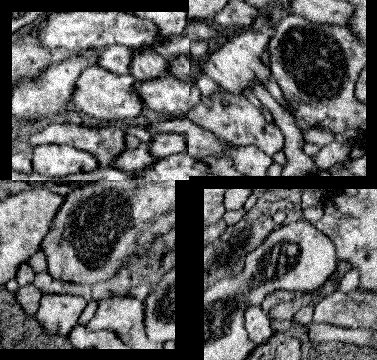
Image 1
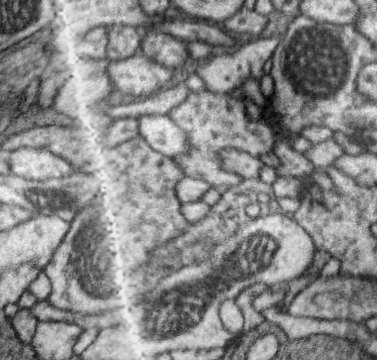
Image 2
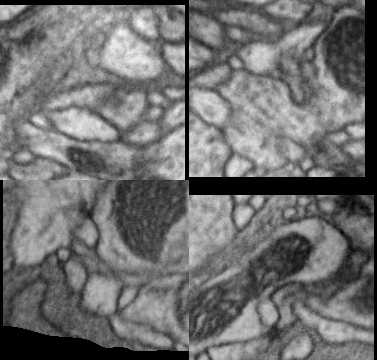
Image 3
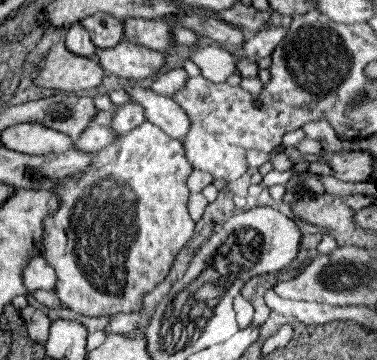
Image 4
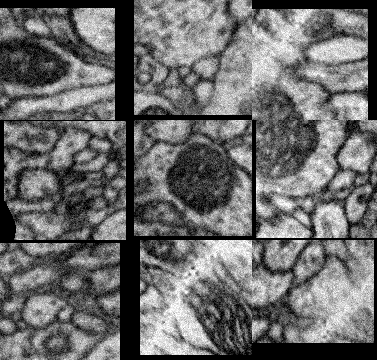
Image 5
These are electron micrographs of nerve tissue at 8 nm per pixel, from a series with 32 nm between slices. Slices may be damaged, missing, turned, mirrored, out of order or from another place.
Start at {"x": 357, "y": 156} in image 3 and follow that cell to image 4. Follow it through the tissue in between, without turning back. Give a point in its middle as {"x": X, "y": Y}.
{"x": 308, "y": 146}

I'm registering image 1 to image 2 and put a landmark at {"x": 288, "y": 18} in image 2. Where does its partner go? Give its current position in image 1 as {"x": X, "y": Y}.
{"x": 280, "y": 14}

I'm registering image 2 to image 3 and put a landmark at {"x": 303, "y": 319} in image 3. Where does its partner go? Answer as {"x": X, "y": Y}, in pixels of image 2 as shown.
{"x": 268, "y": 321}

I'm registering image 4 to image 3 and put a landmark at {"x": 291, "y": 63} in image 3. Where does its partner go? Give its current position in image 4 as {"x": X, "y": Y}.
{"x": 252, "y": 70}

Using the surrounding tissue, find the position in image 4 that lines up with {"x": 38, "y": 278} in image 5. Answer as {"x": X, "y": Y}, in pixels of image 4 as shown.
{"x": 216, "y": 32}

